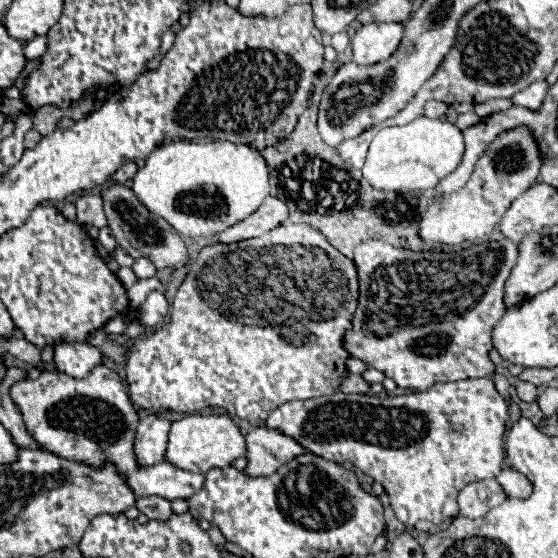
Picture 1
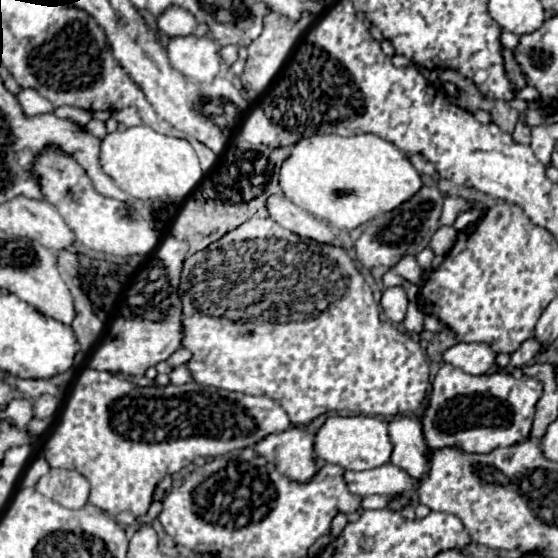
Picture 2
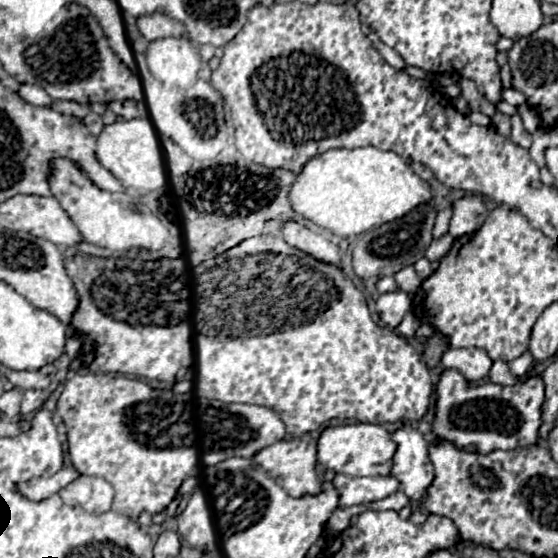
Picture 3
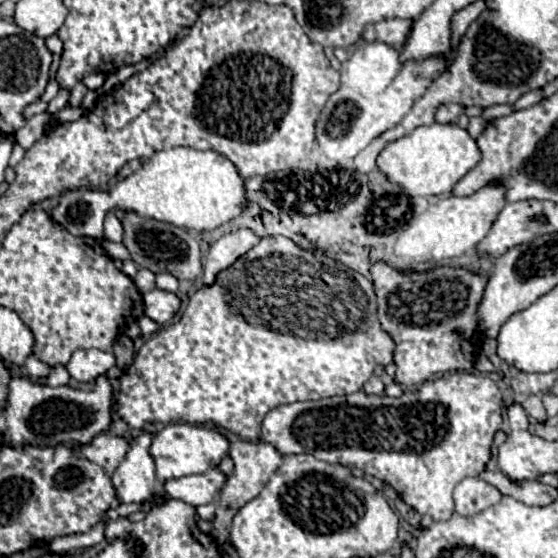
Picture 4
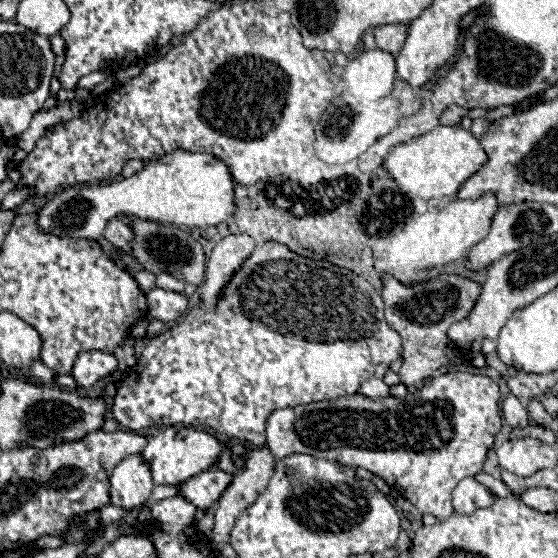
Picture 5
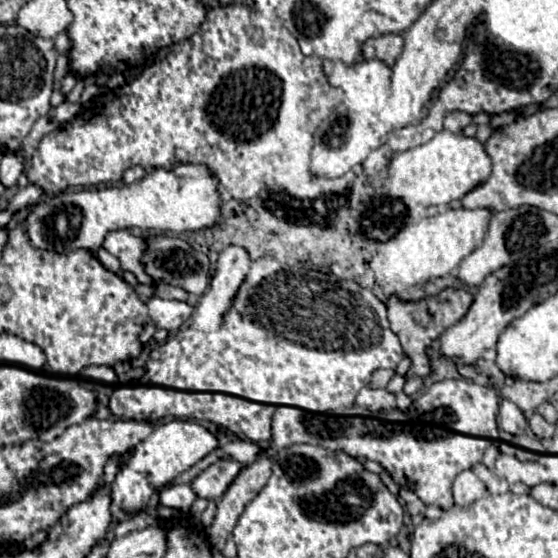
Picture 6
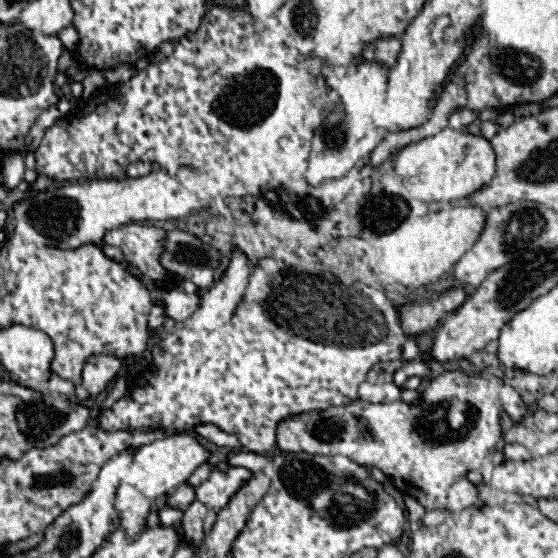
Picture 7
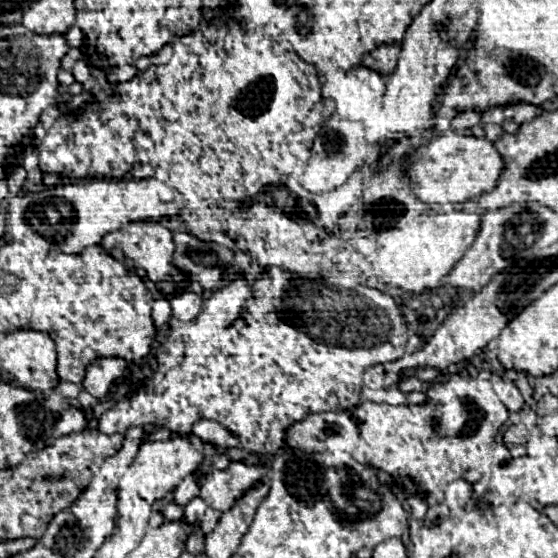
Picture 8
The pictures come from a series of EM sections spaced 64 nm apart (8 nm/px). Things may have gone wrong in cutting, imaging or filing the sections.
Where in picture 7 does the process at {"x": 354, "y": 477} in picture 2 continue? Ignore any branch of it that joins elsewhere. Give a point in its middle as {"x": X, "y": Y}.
{"x": 215, "y": 493}

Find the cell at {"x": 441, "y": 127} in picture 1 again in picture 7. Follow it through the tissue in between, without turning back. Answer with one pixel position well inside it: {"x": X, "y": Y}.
{"x": 449, "y": 167}

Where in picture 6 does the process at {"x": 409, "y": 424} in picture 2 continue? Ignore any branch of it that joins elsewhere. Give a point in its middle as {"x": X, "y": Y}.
{"x": 131, "y": 491}

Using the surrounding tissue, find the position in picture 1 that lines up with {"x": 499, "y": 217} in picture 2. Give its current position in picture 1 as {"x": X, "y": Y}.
{"x": 54, "y": 220}

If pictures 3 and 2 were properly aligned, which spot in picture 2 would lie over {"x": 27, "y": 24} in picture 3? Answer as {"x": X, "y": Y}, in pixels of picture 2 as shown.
{"x": 29, "y": 30}

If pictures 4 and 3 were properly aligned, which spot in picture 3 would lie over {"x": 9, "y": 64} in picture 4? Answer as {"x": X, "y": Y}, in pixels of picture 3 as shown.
{"x": 544, "y": 65}

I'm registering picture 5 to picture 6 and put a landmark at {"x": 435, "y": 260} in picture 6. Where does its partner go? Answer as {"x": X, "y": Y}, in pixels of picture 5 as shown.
{"x": 436, "y": 254}

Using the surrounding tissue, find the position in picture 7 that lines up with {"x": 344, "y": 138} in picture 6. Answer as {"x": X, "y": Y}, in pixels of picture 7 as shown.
{"x": 345, "y": 133}

